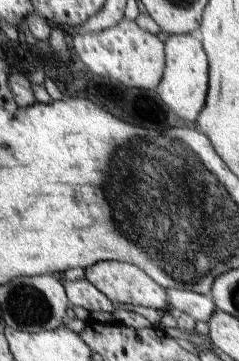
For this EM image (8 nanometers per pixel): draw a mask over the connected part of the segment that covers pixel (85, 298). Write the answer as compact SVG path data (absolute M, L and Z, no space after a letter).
M87 279L68 280L63 286L70 305L81 306L89 312L114 313L114 304Z

